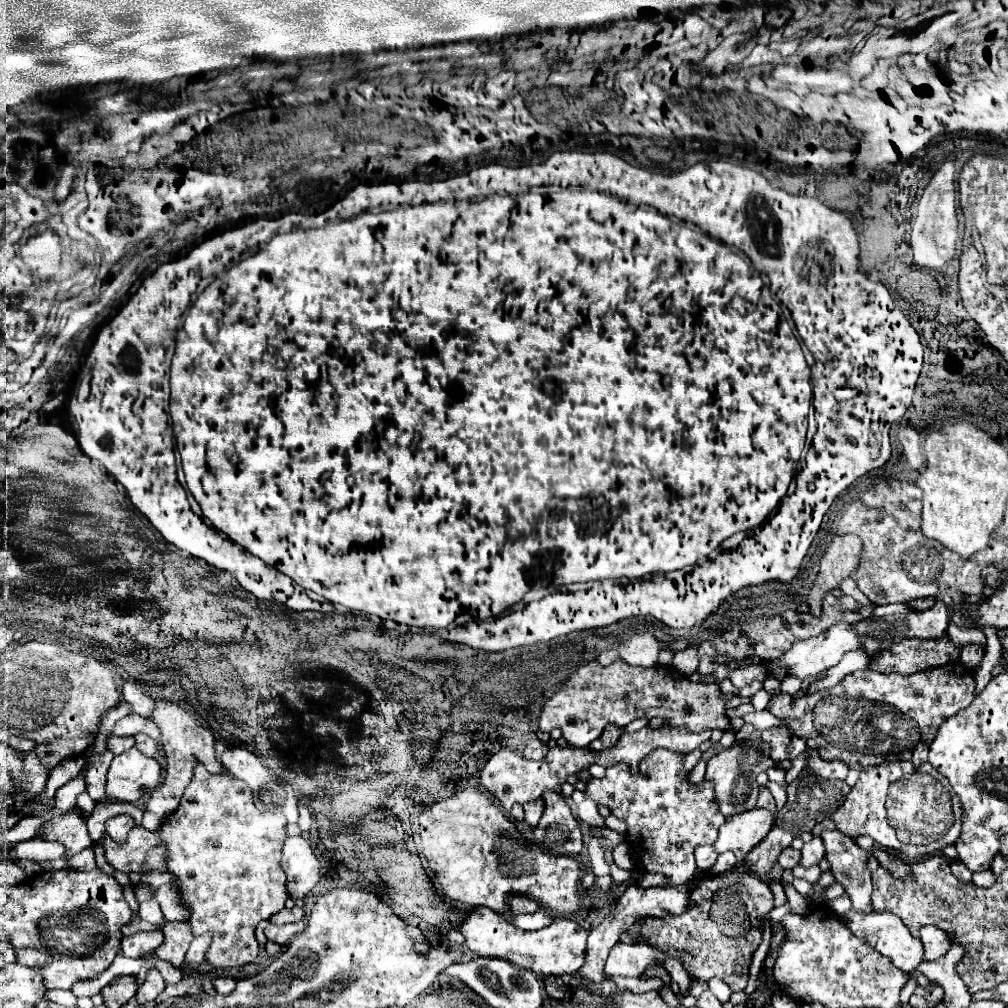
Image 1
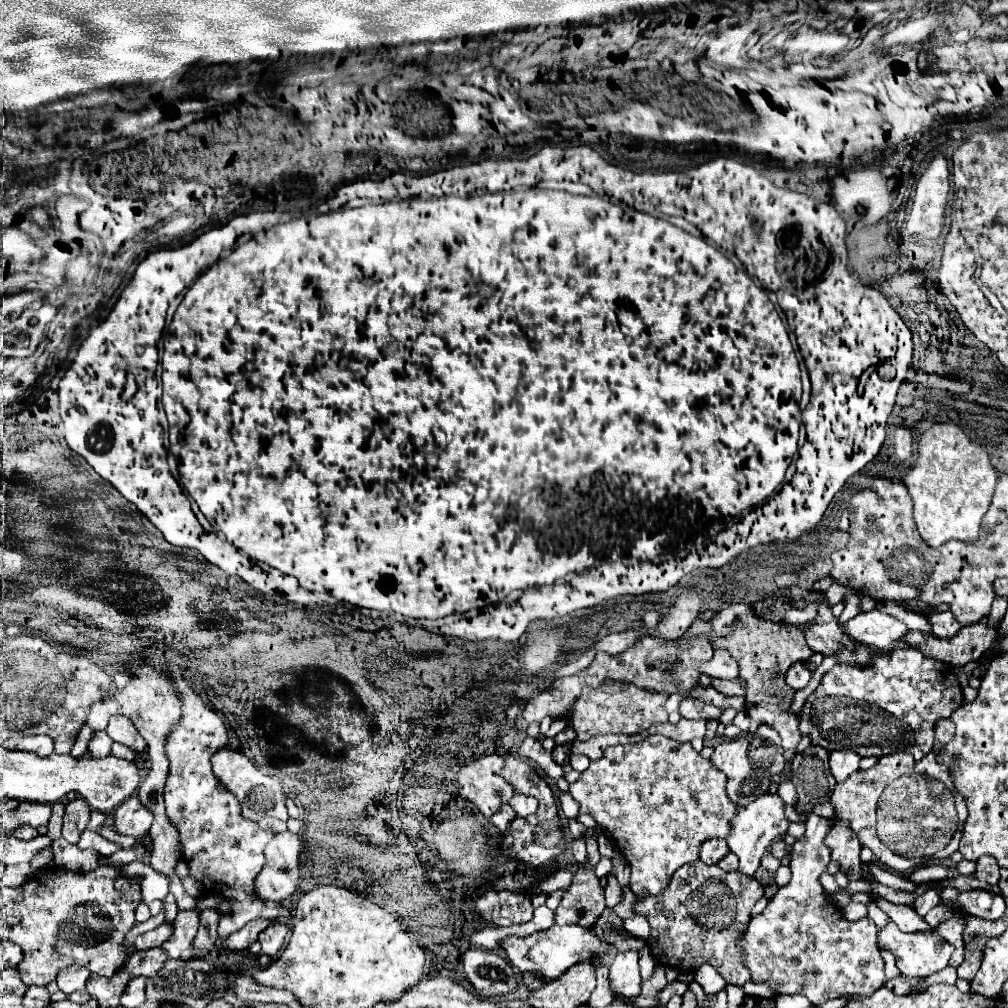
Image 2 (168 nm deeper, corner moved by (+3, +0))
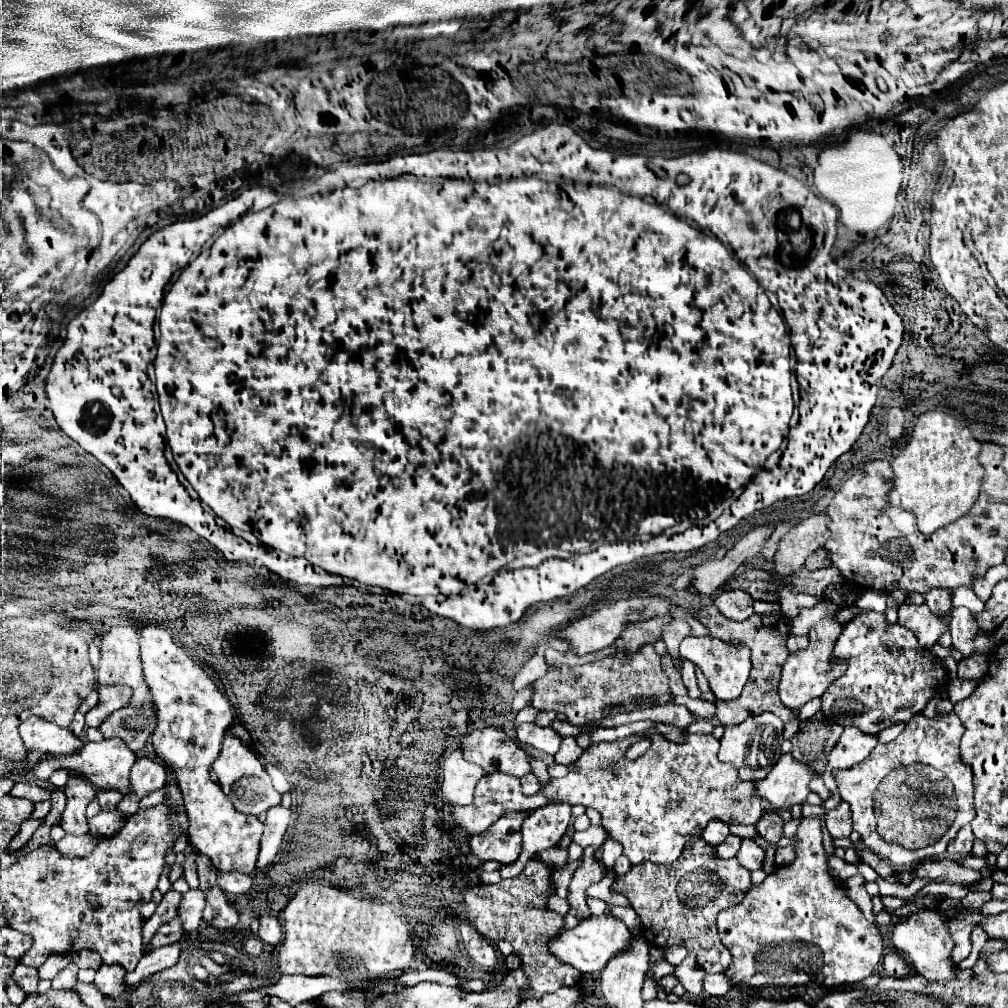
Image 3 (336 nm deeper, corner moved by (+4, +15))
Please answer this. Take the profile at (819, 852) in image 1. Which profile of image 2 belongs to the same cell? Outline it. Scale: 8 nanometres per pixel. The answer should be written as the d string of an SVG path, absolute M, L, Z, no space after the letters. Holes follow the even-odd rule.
M814 812L808 814L806 832L790 852L790 870L792 880L786 886L780 886L778 892L770 898L768 906L762 914L752 916L746 930L742 930L742 938L736 942L744 956L744 966L750 972L750 980L754 984L768 984L772 994L802 994L812 1004L822 1004L824 1000L838 998L844 994L856 994L856 996L868 996L884 986L884 960L880 956L878 944L876 944L876 926L870 918L860 920L846 920L842 912L834 906L834 902L826 896L820 876L826 872L830 864L830 848L824 844L826 834L836 824L834 818L822 818Z

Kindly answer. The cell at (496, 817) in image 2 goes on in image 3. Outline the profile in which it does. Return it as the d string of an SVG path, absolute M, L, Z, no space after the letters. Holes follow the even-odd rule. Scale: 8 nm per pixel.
M651 725L645 731L633 733L625 739L617 739L611 743L603 741L603 743L591 745L589 749L583 751L583 755L575 763L569 765L569 773L565 777L553 779L543 791L535 793L533 797L523 795L519 779L513 775L505 775L505 773L485 775L477 785L473 805L467 805L467 807L453 805L451 819L455 821L457 831L463 829L469 835L479 835L487 831L489 825L493 825L505 811L531 813L537 807L547 805L549 801L567 801L571 805L583 805L583 807L597 809L603 817L605 831L623 845L623 855L631 861L631 865L639 865L643 861L671 865L681 855L687 841L691 841L693 835L701 835L709 821L719 819L723 823L735 821L741 825L753 825L765 813L763 801L759 797L753 797L753 783L739 781L737 769L729 763L721 763L717 759L717 751L719 751L719 741L713 735L685 733L685 743L673 743L665 739L663 733L655 725ZM633 741L651 741L651 747L647 749L647 753L643 753L635 761L627 761L623 753L627 753Z

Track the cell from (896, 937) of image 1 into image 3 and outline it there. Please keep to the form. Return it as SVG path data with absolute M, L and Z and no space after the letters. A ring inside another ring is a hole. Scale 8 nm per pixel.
M917 909L909 917L901 917L893 925L893 947L897 953L903 953L917 975L923 975L929 981L947 981L953 977L955 963L949 961L953 949L953 939L949 933L949 919L935 909Z

